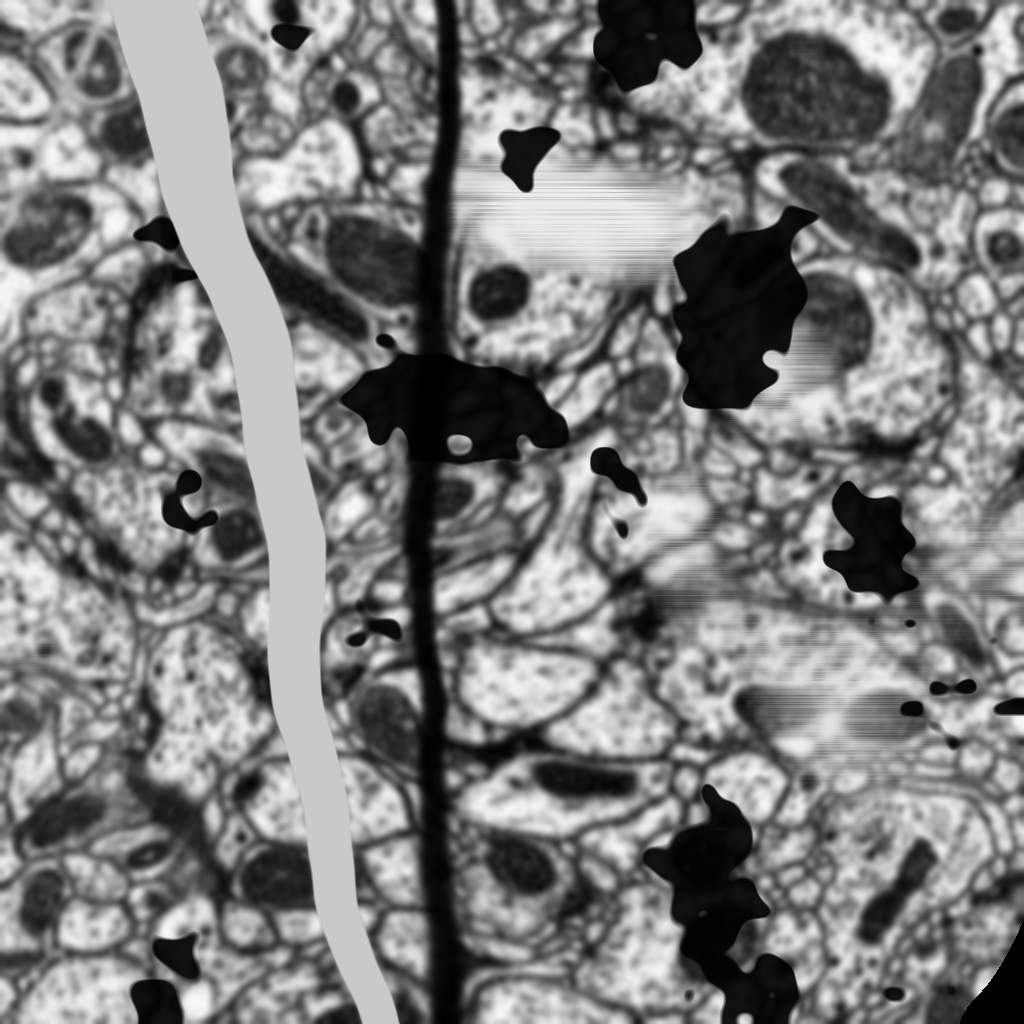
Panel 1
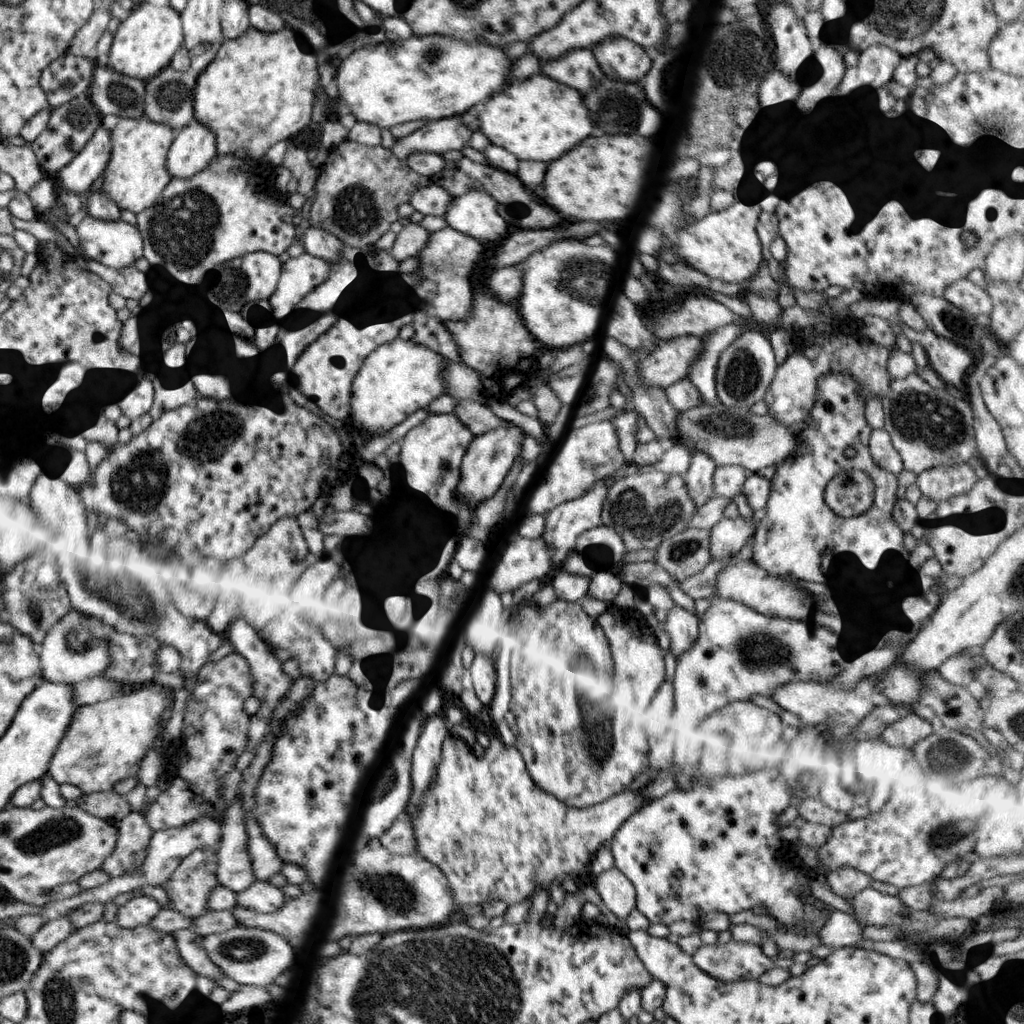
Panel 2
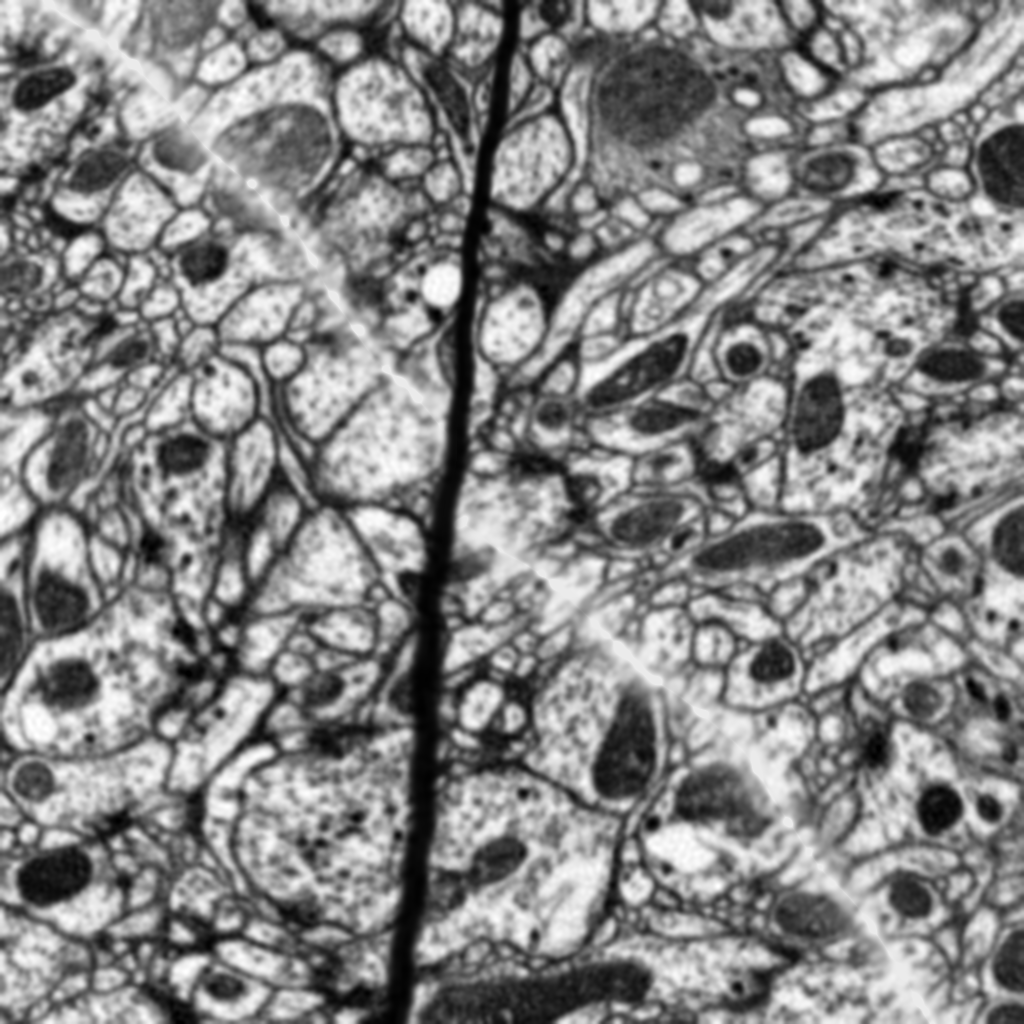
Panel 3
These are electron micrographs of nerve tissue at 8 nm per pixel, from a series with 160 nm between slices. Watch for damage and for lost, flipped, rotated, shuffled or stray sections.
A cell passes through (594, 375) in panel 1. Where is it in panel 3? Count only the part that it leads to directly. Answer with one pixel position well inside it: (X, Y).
(482, 699)

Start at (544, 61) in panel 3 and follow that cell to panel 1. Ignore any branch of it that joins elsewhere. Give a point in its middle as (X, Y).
(243, 926)

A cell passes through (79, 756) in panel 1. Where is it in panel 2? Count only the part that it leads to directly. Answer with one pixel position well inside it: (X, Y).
(779, 94)

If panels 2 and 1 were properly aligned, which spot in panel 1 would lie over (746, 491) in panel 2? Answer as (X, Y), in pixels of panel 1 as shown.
(346, 426)

